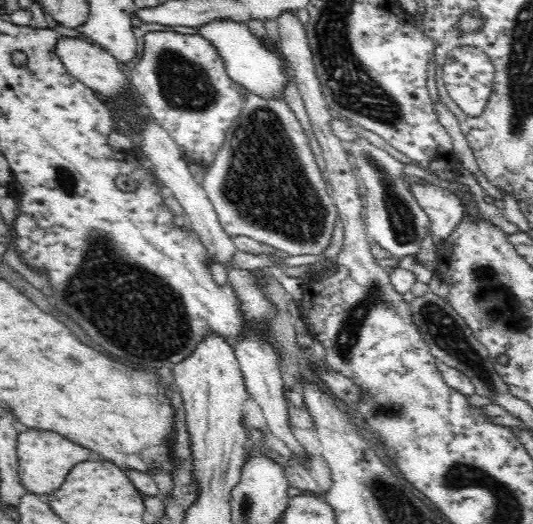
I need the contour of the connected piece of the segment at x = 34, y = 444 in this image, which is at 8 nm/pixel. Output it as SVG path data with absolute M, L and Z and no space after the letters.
M29 428L28 431L17 435L17 449L20 461L18 472L25 490L43 498L60 488L69 469L78 461L98 458L92 451L65 439L62 435L35 428Z

